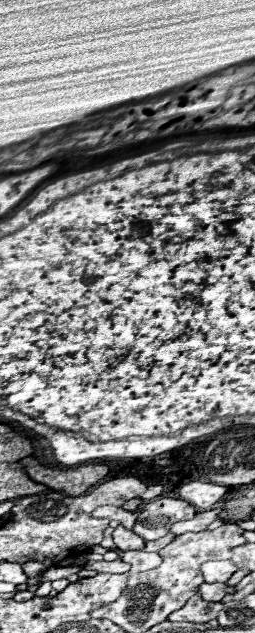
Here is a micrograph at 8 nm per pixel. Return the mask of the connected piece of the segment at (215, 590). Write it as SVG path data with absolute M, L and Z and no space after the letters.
M202 584L200 586L200 594L206 598L206 600L222 600L226 594L234 594L234 586L228 586L228 584Z

